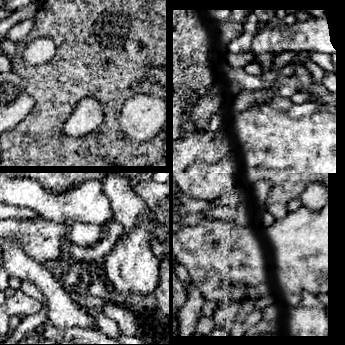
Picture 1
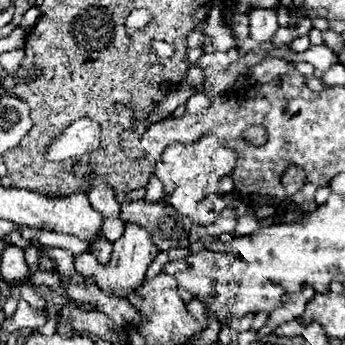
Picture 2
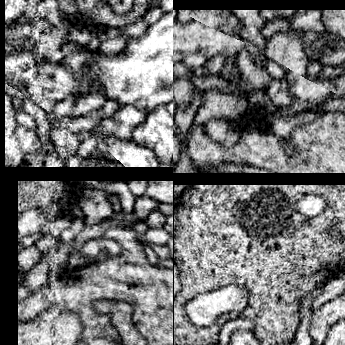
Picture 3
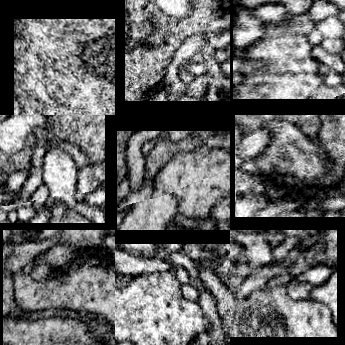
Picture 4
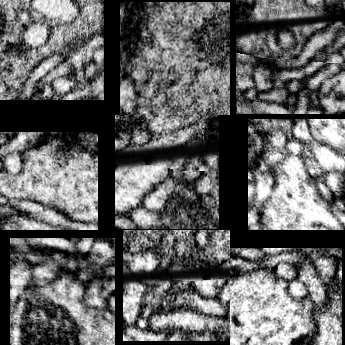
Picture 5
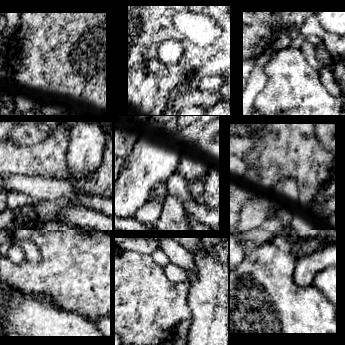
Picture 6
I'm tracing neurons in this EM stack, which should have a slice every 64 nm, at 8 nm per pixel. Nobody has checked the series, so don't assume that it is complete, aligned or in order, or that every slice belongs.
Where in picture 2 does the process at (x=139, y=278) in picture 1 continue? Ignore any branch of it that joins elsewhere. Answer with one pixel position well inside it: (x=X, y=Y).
(x=132, y=254)

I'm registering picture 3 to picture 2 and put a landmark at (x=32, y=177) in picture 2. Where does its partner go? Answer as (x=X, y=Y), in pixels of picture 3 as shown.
(x=184, y=337)

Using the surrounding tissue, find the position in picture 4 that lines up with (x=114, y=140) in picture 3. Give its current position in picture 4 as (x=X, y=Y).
(x=290, y=306)

